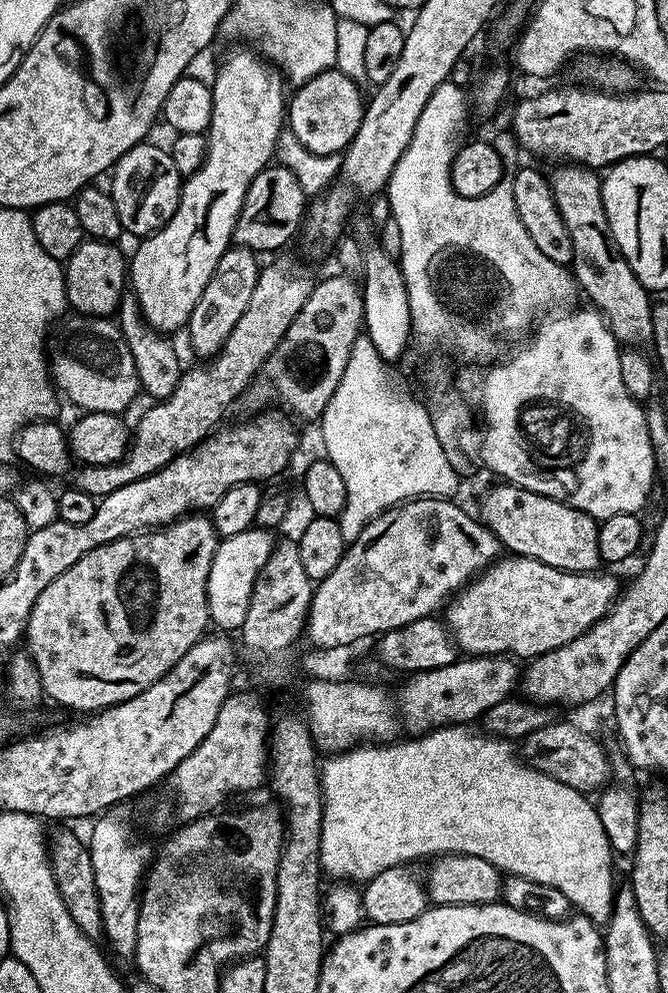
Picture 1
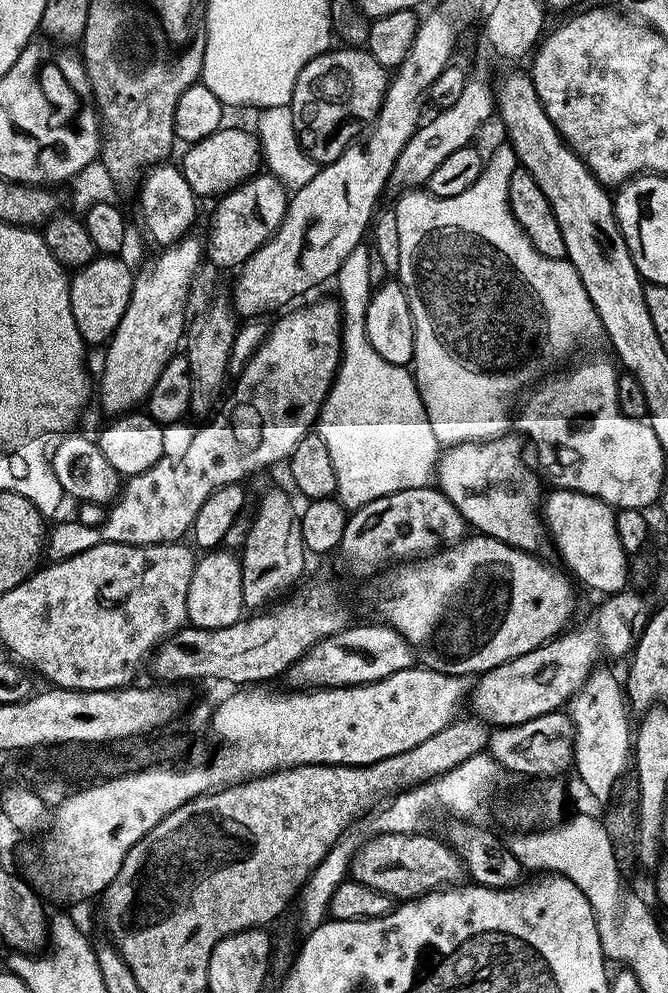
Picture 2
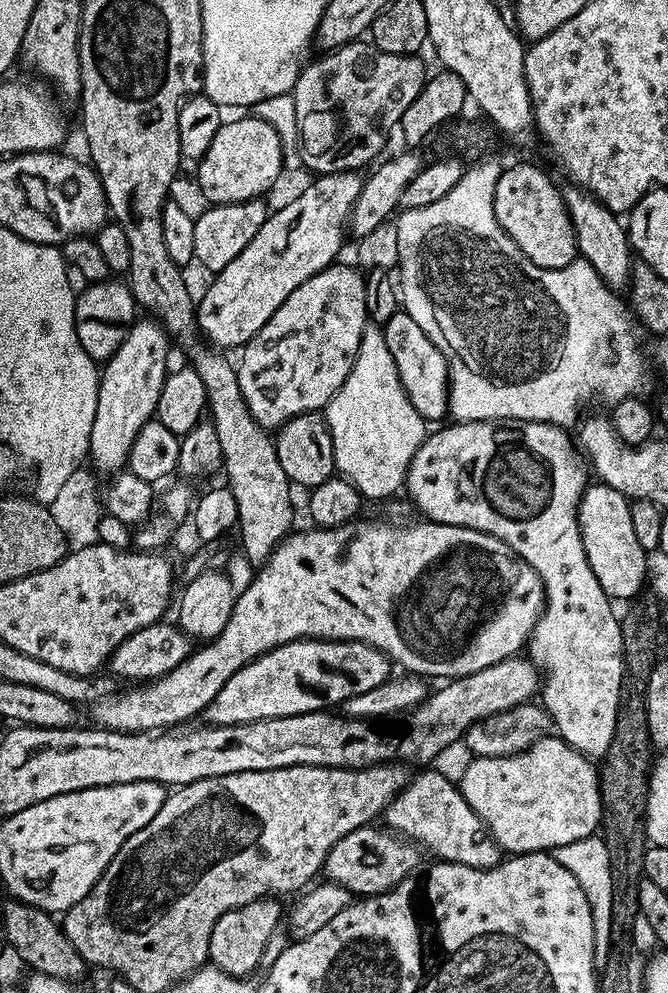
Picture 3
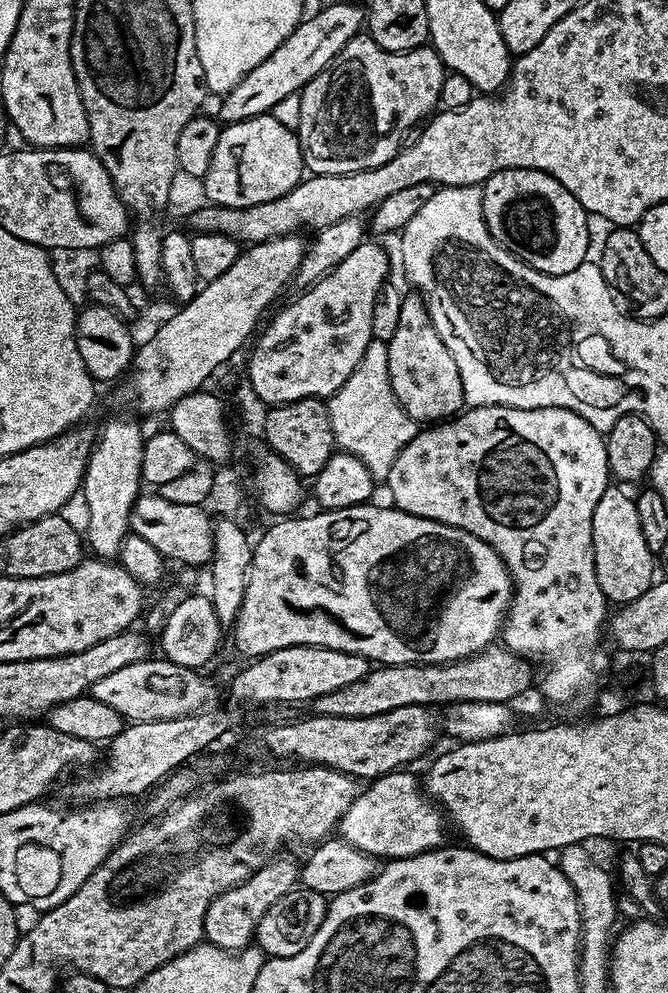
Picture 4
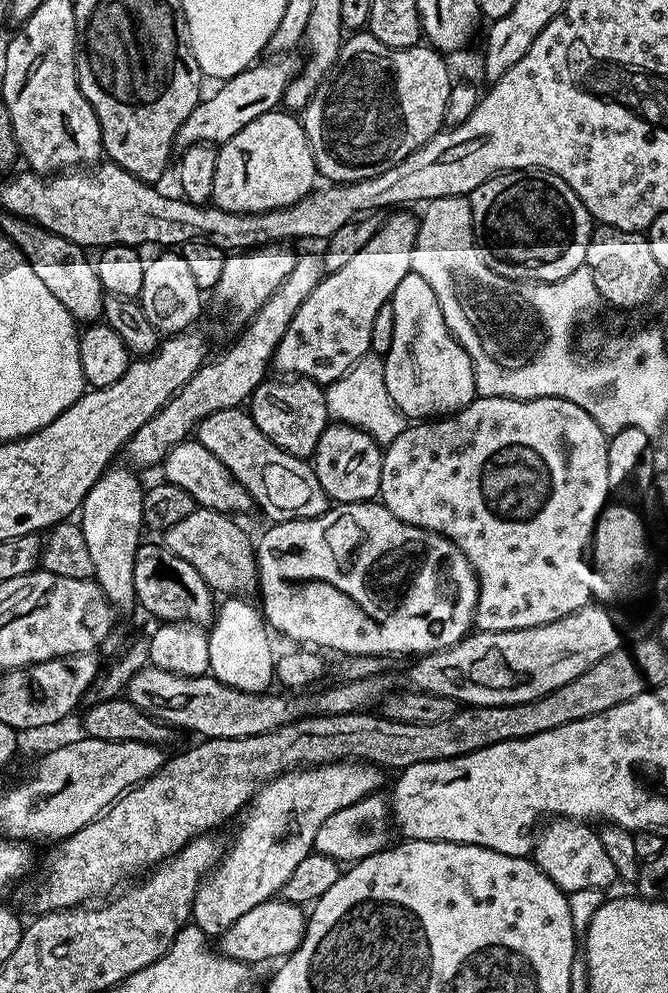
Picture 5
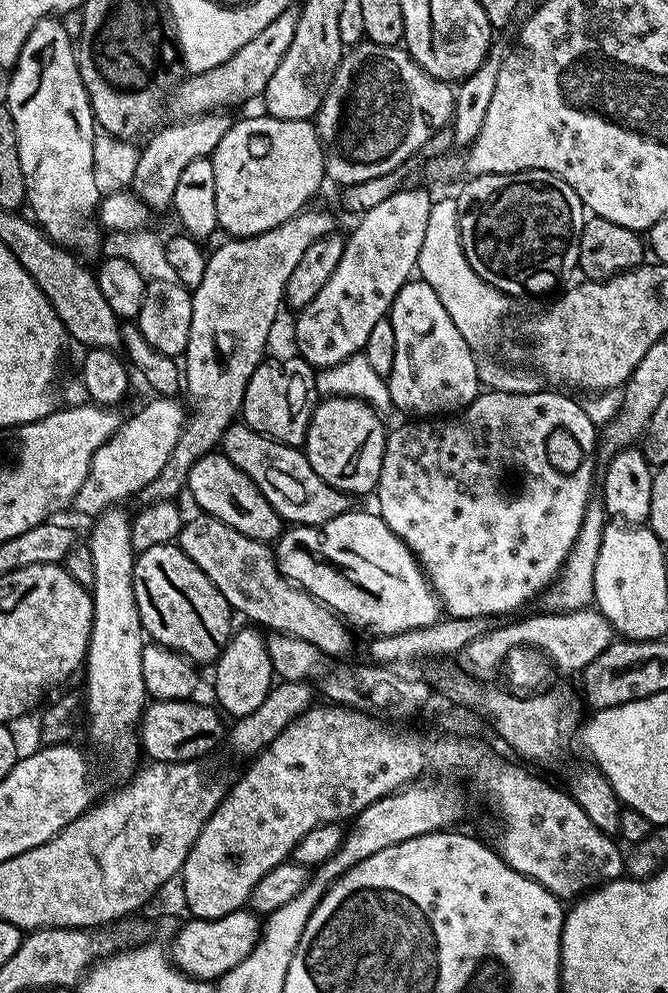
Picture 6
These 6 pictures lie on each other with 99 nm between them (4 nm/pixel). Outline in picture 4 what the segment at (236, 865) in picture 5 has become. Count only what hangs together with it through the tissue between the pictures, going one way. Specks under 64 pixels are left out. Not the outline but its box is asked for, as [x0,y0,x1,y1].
[204,859,297,953]

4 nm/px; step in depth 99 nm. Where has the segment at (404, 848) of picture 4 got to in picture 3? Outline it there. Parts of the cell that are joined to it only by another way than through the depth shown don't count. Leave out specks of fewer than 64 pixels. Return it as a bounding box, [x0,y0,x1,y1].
[383,770,502,868]

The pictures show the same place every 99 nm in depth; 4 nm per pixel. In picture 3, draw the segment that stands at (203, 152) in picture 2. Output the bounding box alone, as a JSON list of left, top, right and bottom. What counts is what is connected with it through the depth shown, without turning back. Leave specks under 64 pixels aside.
[196,114,285,205]

